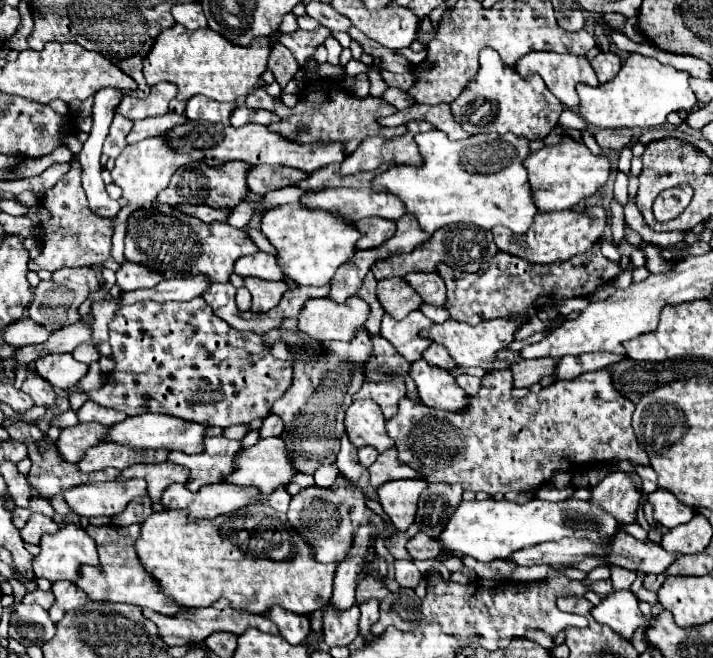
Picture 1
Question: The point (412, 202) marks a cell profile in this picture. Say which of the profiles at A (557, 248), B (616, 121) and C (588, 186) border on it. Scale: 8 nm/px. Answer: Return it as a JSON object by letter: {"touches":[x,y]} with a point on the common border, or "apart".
{"A":{"touches":[512,230]},"B":"apart","C":{"touches":[529,183]}}

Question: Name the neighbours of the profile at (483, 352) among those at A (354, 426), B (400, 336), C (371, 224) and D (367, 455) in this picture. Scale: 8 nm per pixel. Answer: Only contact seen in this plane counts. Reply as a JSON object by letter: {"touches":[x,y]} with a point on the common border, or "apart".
{"A":"apart","B":{"touches":[424,330]},"C":"apart","D":"apart"}

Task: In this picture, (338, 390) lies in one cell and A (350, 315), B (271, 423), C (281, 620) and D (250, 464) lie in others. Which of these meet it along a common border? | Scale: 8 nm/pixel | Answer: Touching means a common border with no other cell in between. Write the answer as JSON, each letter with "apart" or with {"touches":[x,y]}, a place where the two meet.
{"A":{"touches":[343,340]},"B":{"touches":[281,420]},"C":"apart","D":{"touches":[287,454]}}

